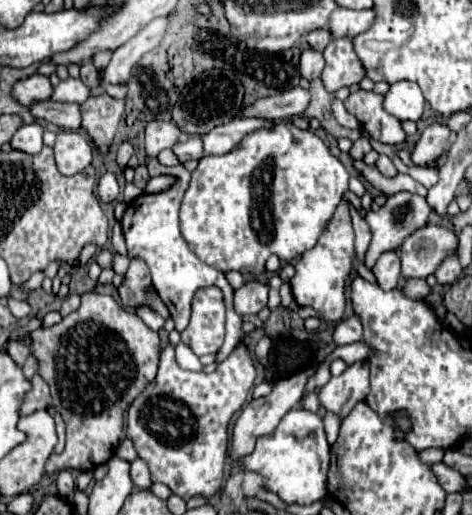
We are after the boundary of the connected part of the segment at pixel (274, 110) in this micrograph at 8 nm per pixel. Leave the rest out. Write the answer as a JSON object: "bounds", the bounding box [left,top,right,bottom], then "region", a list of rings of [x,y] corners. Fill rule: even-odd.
{"bounds":[244,87,310,119],"region":[[[302,87],[288,89],[284,93],[258,99],[254,105],[244,107],[244,117],[264,117],[264,119],[290,119],[302,115],[310,103],[310,91]]]}

